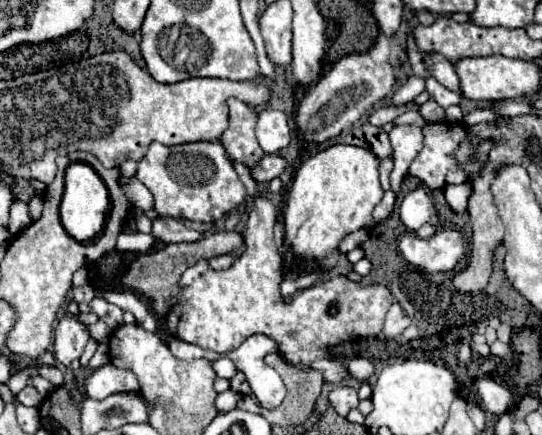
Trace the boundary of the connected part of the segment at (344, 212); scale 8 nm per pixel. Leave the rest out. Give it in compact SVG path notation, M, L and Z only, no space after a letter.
M331 145L309 157L295 173L285 205L285 245L301 259L329 257L345 235L373 225L373 209L383 199L379 159L361 147Z

